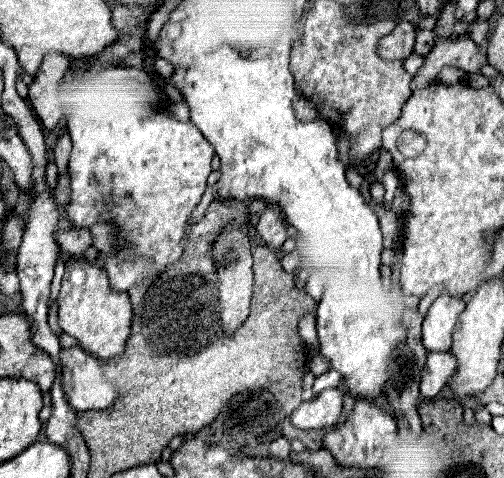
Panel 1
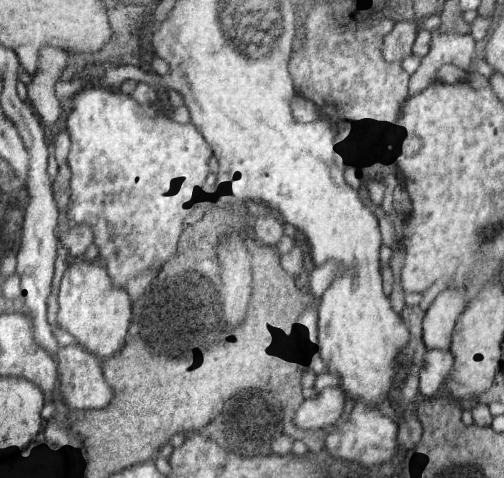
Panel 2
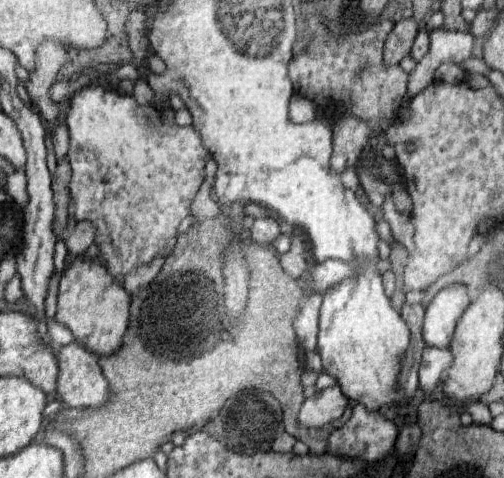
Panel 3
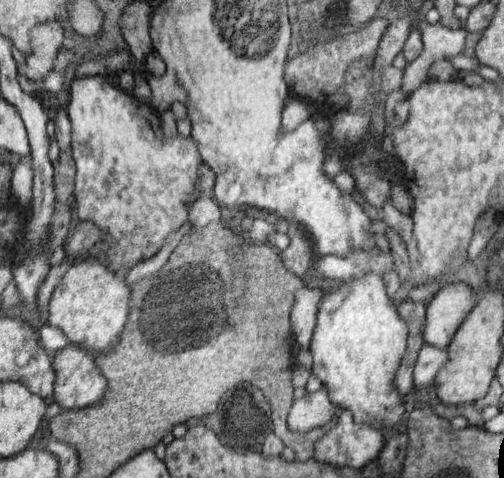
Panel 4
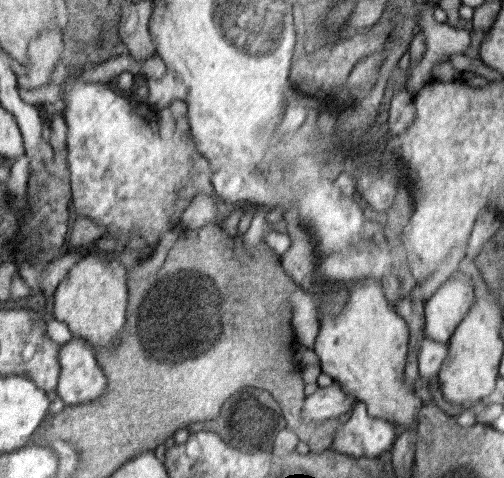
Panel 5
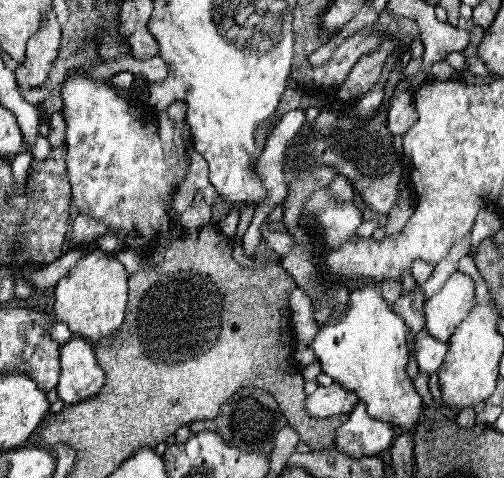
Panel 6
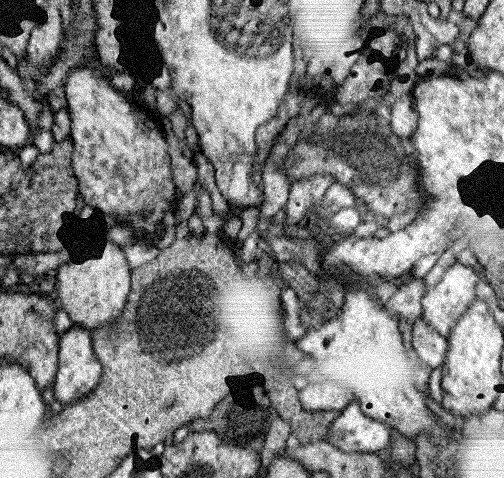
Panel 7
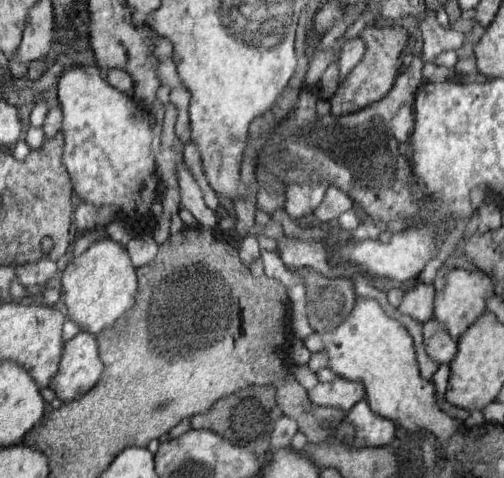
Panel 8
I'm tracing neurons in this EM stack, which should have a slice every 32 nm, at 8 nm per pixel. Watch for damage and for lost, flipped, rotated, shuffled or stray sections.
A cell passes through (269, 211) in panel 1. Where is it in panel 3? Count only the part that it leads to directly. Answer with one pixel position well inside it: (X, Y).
(266, 231)

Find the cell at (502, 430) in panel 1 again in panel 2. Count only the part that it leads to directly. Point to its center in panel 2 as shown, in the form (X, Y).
(503, 424)

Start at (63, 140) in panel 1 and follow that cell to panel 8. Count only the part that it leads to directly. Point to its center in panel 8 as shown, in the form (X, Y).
(53, 123)

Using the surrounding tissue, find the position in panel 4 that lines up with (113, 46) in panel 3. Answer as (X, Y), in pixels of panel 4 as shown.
(113, 39)

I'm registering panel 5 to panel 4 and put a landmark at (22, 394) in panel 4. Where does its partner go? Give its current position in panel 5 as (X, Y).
(25, 389)

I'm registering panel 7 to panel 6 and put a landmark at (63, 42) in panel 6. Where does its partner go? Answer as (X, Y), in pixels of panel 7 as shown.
(66, 40)

